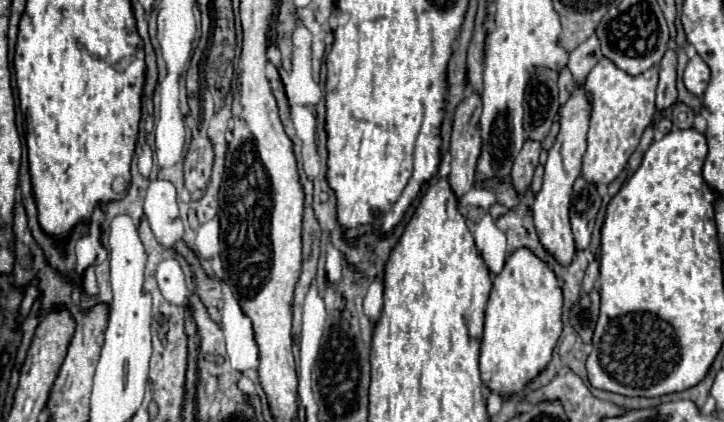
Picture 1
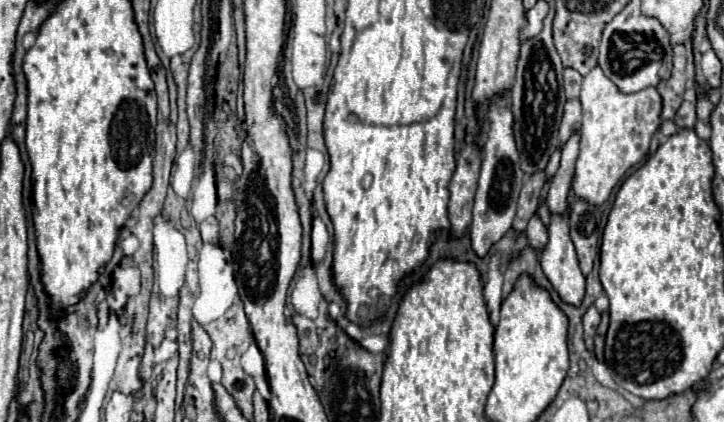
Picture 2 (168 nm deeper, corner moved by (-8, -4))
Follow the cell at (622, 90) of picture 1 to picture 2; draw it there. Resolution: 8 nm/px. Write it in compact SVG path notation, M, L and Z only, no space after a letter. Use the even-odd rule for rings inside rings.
M600 66L592 68L582 82L582 128L580 128L580 154L576 160L576 172L572 190L574 196L600 206L608 200L614 186L624 174L640 164L646 154L654 132L662 126L662 98L656 88L644 88L634 94L622 94L602 72Z

